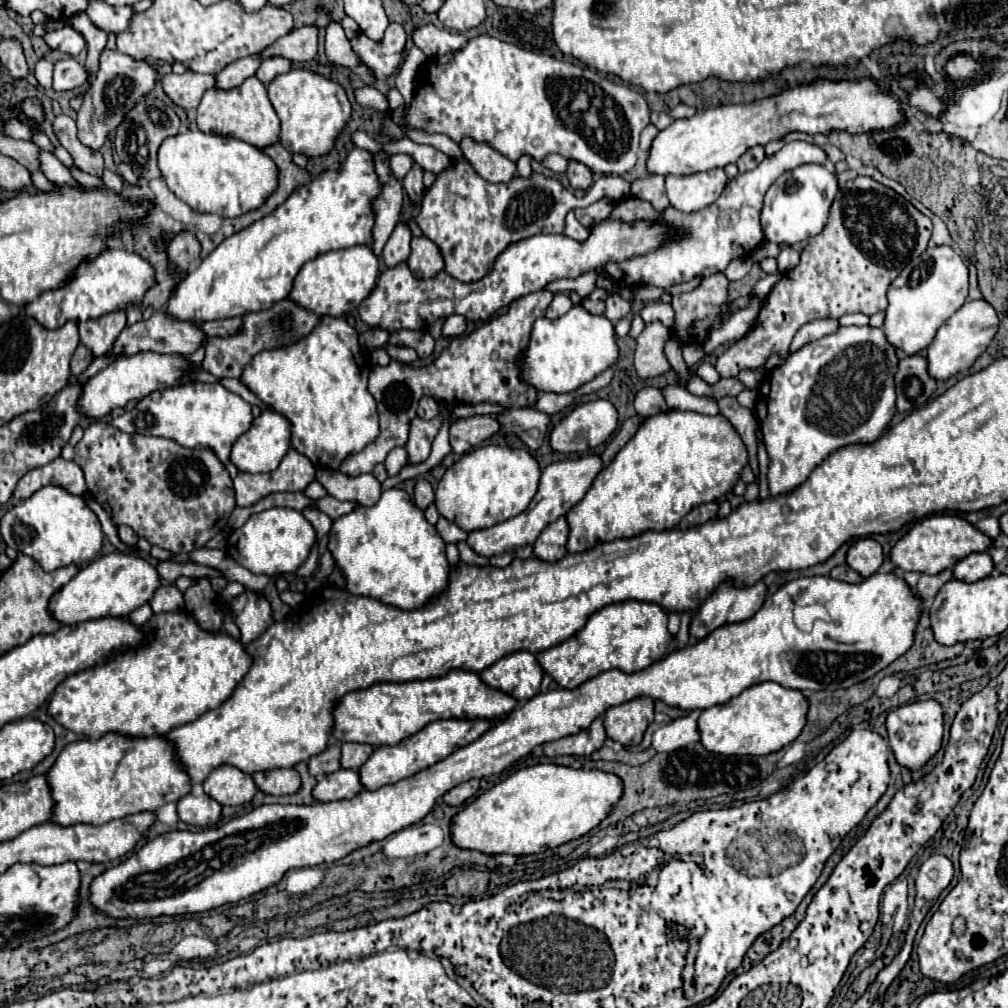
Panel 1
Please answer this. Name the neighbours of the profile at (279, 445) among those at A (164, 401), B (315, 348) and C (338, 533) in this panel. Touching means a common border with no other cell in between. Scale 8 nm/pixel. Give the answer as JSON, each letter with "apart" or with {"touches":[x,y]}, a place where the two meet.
{"A":{"touches":[237,439]},"B":{"touches":[287,418]},"C":"apart"}

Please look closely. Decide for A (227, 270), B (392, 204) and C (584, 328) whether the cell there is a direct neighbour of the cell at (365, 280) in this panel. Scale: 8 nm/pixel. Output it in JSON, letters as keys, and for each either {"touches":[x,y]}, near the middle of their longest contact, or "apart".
{"A":{"touches":[320,254]},"B":{"touches":[374,252]},"C":"apart"}

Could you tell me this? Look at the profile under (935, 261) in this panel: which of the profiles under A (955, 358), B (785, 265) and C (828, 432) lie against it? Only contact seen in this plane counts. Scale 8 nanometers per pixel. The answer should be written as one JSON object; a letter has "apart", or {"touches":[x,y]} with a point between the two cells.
{"A":{"touches":[943,323]},"B":"apart","C":{"touches":[887,339]}}

